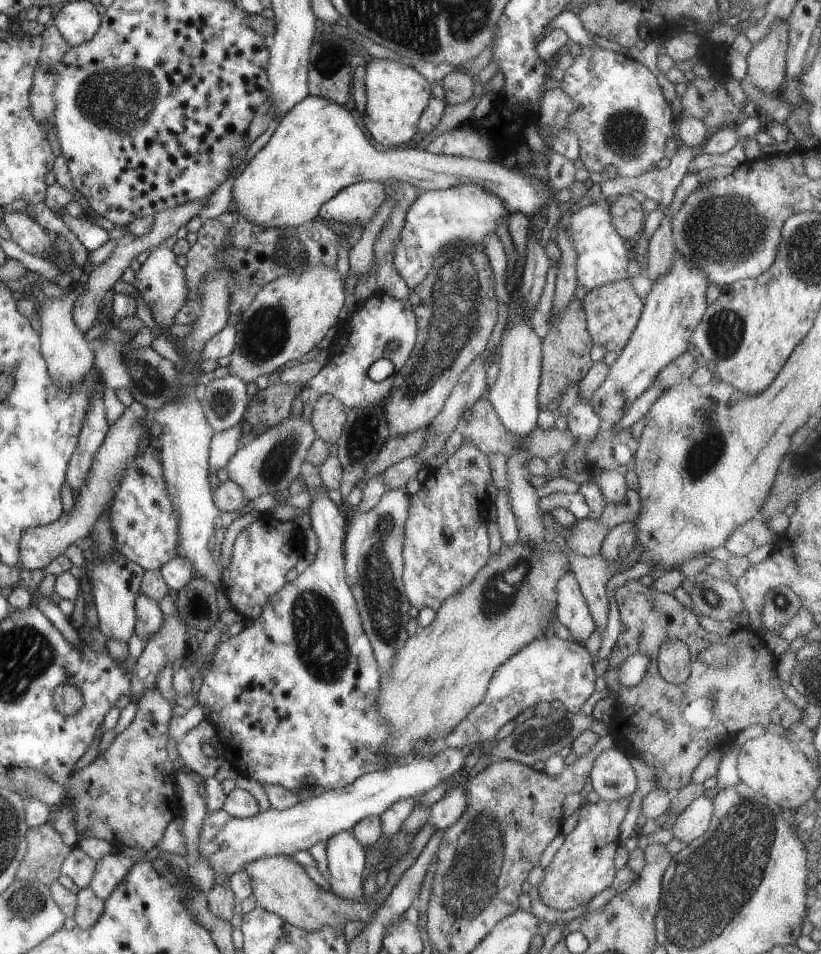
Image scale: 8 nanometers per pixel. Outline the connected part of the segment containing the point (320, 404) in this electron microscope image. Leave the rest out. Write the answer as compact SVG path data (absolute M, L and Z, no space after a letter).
M329 395L319 396L312 406L310 418L316 436L328 445L335 443L341 434L346 411L347 408L336 398Z

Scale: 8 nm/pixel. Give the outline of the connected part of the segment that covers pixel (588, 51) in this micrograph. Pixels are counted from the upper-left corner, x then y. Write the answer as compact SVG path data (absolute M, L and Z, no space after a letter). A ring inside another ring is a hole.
M579 47L579 54L564 70L559 86L573 104L565 128L573 131L580 142L578 158L583 168L587 172L602 173L605 166L613 165L620 177L638 177L657 168L657 162L666 156L663 144L674 130L673 112L661 93L657 79L647 67L629 56L599 47Z

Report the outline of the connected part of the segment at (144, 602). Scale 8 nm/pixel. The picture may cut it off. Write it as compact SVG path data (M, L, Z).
M140 590L134 600L134 633L143 641L154 635L164 621L165 614L159 609L158 602L145 596Z

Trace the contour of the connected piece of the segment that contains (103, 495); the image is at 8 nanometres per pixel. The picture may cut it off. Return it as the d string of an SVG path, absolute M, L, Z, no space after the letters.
M136 399L124 408L122 415L108 425L105 438L94 454L85 482L78 490L78 497L69 511L62 511L61 516L45 525L27 528L20 534L20 557L14 565L16 569L33 571L43 569L51 560L65 552L65 549L76 544L78 540L87 537L99 515L106 509L113 498L114 492L121 481L127 462L133 460L137 453L137 445L148 434L148 424L151 412Z

